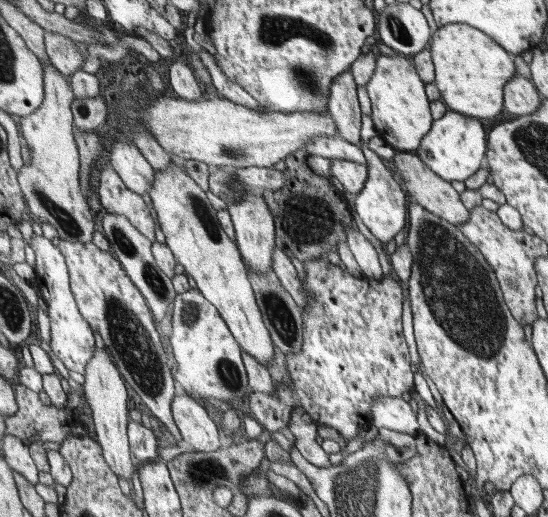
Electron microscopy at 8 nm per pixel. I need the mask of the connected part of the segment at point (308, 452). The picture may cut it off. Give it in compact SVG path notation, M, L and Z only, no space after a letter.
M297 407L292 412L290 420L290 429L296 437L295 445L301 451L301 454L318 467L330 467L329 453L317 442L319 432L317 428L320 425L313 420L313 417L305 409Z

